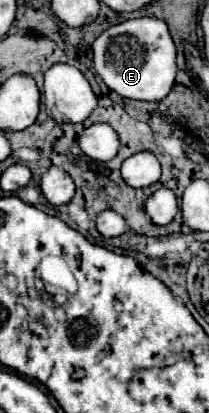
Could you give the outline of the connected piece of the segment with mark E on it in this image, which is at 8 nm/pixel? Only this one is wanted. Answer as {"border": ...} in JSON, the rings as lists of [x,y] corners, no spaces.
{"border":[[[140,17],[114,25],[92,43],[92,51],[96,55],[96,73],[108,85],[108,89],[116,91],[120,97],[138,101],[162,101],[174,87],[178,73],[176,47],[166,23],[160,19]]]}

